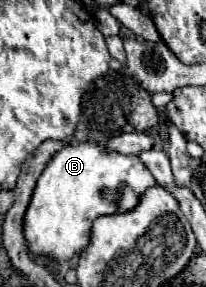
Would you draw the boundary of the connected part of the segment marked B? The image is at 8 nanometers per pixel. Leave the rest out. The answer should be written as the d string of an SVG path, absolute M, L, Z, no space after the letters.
M94 141L64 145L42 171L30 207L24 215L24 233L30 243L30 253L32 255L44 253L58 261L72 259L84 249L84 245L88 245L88 229L96 217L132 211L140 203L144 191L150 187L156 187L156 181L138 155L122 155L116 151L106 151L102 145Z

